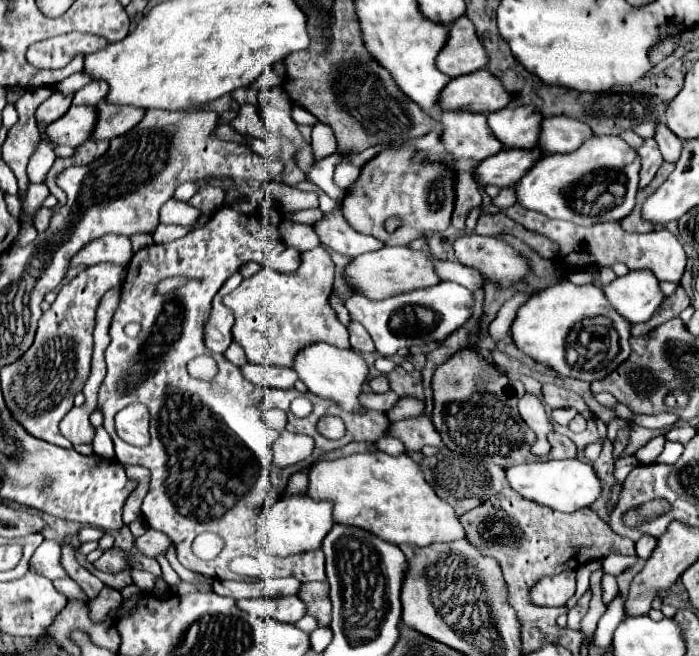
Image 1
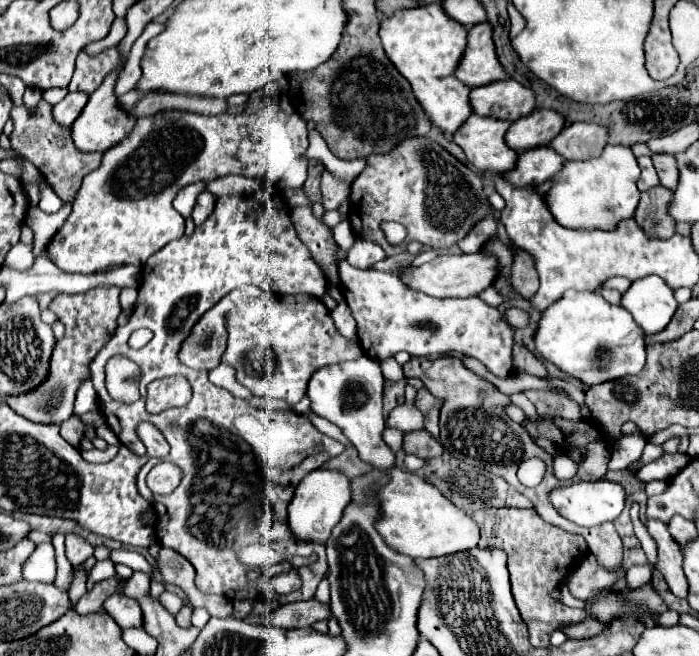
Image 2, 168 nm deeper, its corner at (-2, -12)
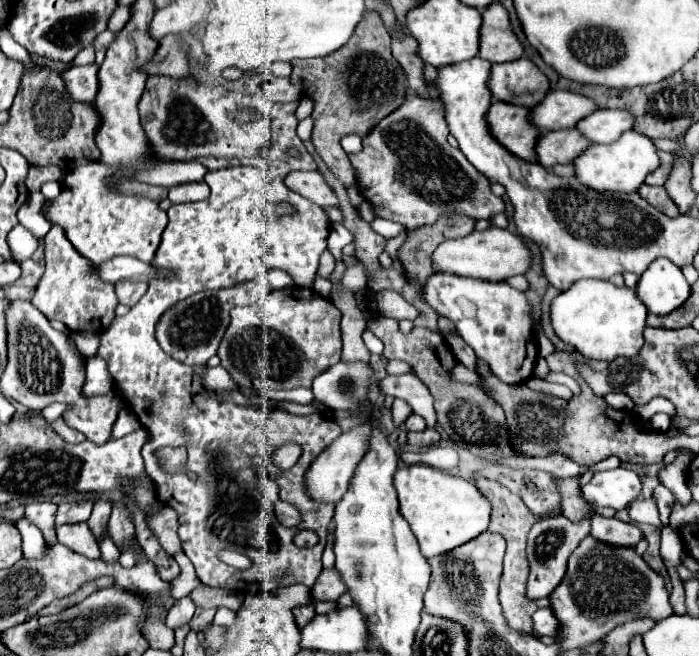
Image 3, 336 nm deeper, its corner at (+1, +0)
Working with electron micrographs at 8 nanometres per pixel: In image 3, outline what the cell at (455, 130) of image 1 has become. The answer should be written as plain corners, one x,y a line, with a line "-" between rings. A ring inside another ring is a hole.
492,100
486,112
486,122
490,134
498,144
502,144
508,152
522,160
536,162
534,144
540,134
532,124
528,124
528,112
530,108
520,108
516,104

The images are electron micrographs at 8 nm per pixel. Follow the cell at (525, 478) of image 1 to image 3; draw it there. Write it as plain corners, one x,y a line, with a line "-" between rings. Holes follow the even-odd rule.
620,466
606,472
596,472
588,484
580,488
582,498
598,508
626,508
640,492
642,484
636,472

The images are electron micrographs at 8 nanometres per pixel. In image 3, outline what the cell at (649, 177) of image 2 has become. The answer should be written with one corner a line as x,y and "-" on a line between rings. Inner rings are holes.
660,154
658,156
660,158
660,166
654,170
654,172
650,172
648,176
646,176
646,184
654,184
654,186
662,186
664,184
664,180
668,178
668,172
670,172
670,156
664,156
664,154

